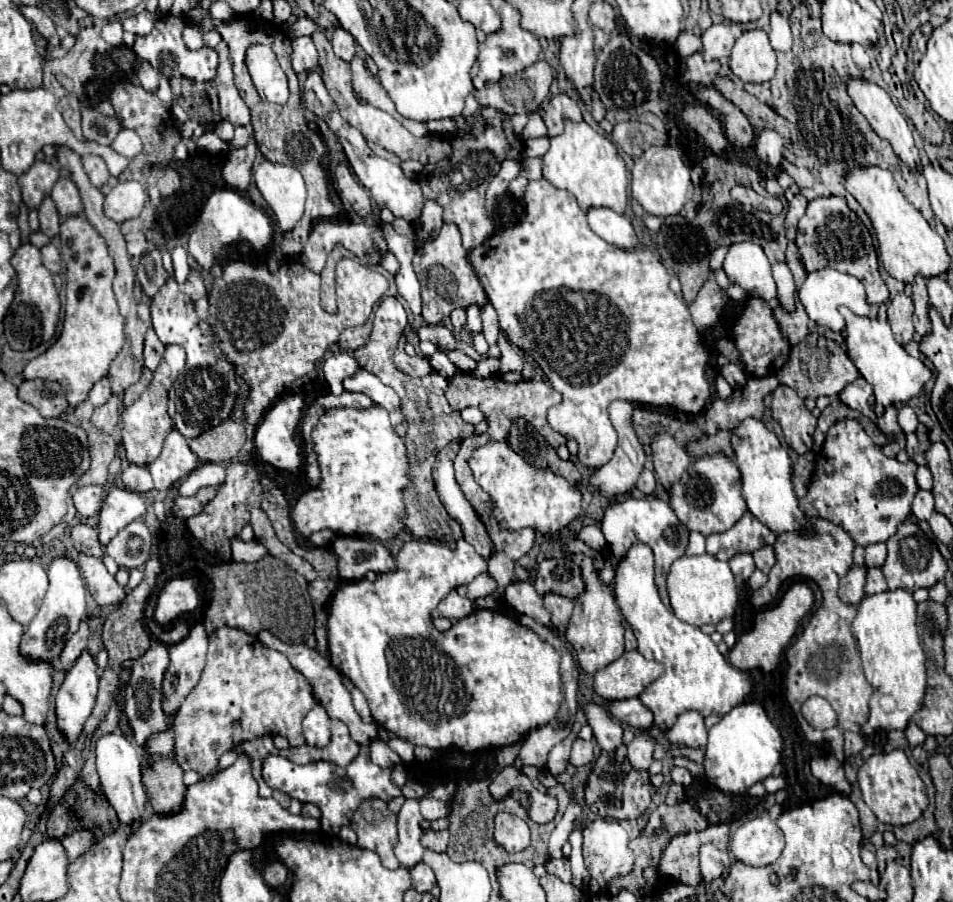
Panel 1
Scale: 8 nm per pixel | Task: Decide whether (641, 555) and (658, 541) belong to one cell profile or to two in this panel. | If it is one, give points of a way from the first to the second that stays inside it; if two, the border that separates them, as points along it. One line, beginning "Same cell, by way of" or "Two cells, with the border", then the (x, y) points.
Two cells, with the border (616, 560), (623, 557), (635, 543), (643, 542), (651, 547), (654, 553), (654, 582), (661, 601), (670, 608)

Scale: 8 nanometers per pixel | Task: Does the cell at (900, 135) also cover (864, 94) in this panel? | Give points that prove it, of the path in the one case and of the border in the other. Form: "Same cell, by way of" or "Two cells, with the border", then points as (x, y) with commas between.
Same cell, by way of (885, 115)

